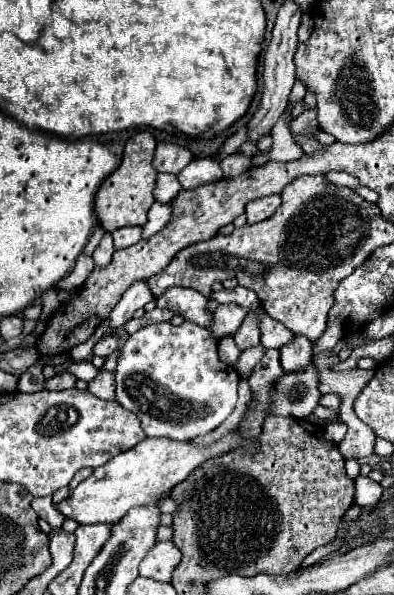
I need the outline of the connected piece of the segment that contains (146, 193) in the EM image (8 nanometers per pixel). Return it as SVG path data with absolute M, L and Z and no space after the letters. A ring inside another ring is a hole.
M137 132L135 136L131 136L125 144L121 166L101 184L95 198L95 208L99 222L107 232L113 232L121 226L143 226L147 222L147 212L155 202L153 196L157 180L157 170L153 168L155 144L157 142L151 132Z

